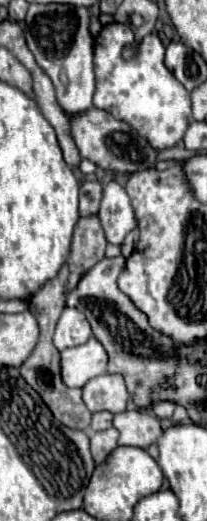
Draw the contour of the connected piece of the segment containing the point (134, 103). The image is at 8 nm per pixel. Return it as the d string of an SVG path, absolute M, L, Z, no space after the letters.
M119 22L107 24L95 38L95 78L97 90L93 96L93 106L107 110L117 120L127 122L139 132L155 150L175 146L191 120L191 98L189 92L175 80L175 76L163 64L165 46L157 34L147 34L139 42L139 50L133 58L125 60L121 56L125 46L135 44L135 34L131 28Z

